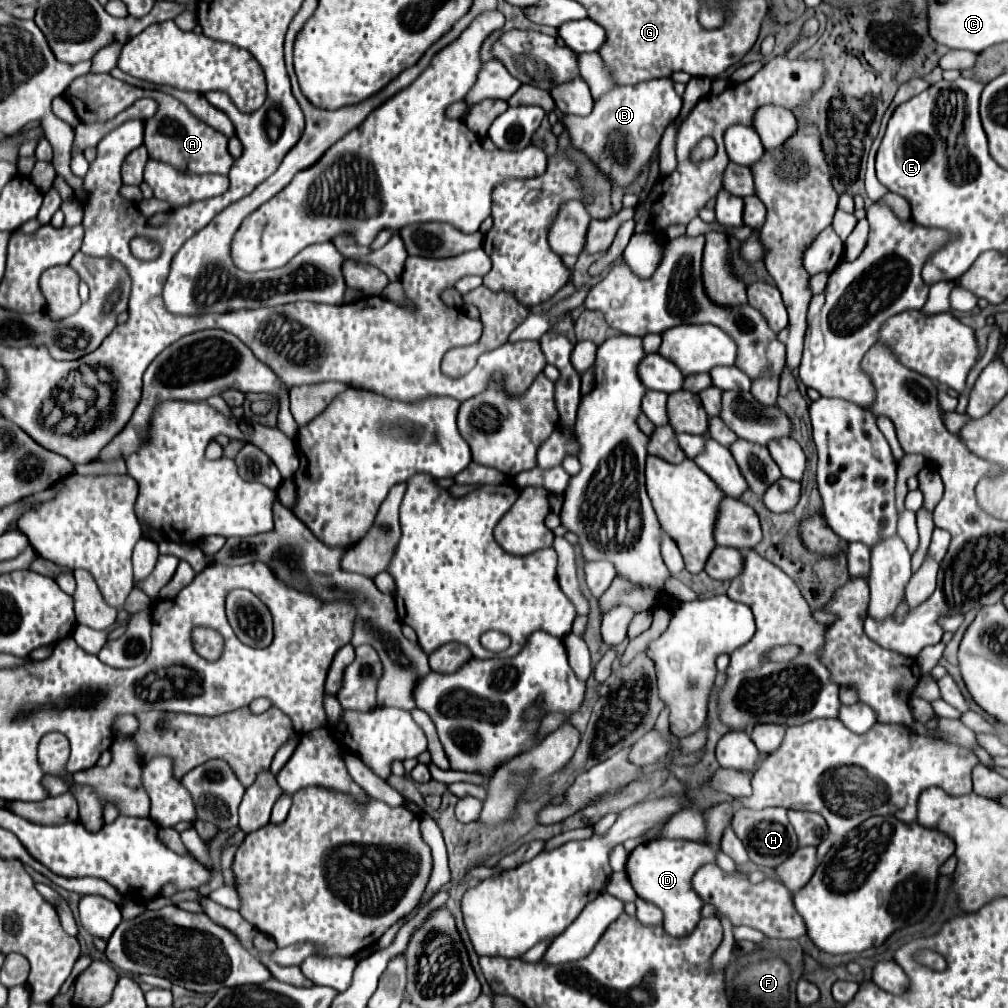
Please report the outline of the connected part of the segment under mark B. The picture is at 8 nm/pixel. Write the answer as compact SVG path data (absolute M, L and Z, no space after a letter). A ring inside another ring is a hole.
M671 78L639 82L635 86L619 86L593 106L589 118L565 116L571 144L589 154L589 158L613 180L613 184L631 184L641 168L649 164L665 128L679 116L683 106Z

